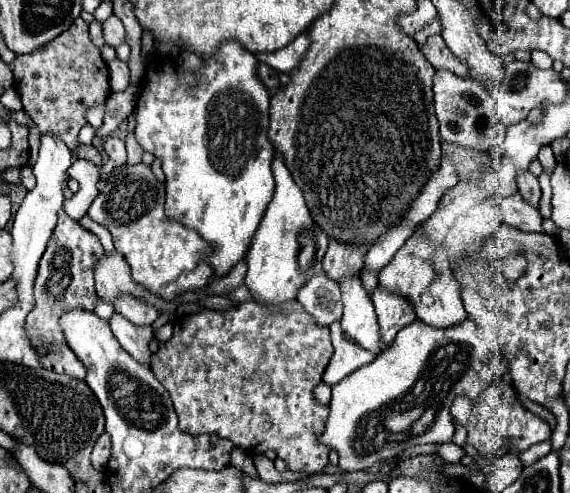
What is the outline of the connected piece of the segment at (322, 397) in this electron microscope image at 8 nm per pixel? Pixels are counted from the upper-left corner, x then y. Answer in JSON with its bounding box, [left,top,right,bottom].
[313,384,331,406]

